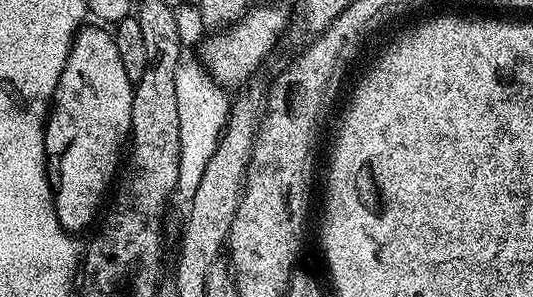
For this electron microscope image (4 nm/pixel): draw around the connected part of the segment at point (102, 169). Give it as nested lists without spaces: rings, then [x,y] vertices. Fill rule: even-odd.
[[[83,26],[74,36],[64,73],[60,73],[58,87],[52,92],[52,106],[46,121],[46,169],[50,177],[50,190],[54,192],[56,217],[63,229],[71,233],[79,233],[93,221],[110,182],[111,187],[115,182],[124,159],[124,148],[130,138],[132,121],[134,83],[128,73],[124,73],[124,64],[120,62],[113,34],[105,26],[90,26]]]

